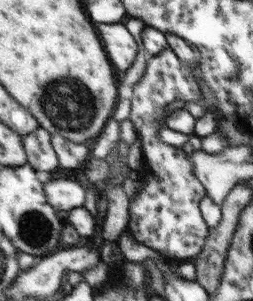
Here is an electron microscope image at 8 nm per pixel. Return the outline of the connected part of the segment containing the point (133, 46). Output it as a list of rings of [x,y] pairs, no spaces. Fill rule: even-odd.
[[[122,23],[96,24],[96,30],[114,70],[129,69],[138,54],[138,45],[126,26]]]

